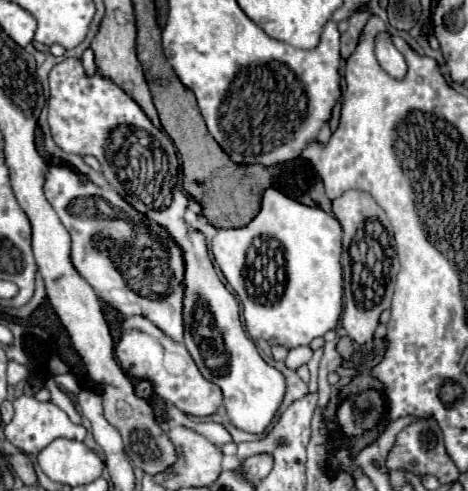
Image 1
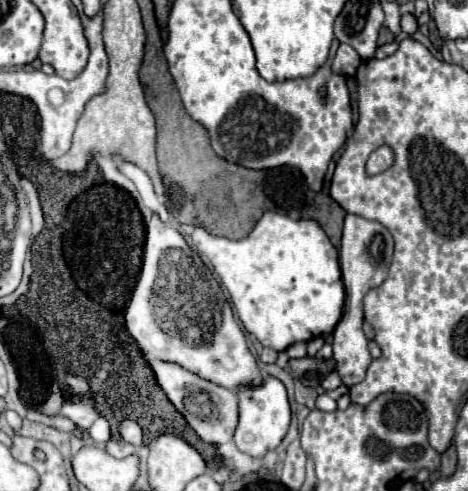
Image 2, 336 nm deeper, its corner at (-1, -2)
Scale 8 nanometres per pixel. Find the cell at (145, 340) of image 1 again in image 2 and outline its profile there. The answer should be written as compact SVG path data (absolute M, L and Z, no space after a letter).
M149 357L147 361L155 373L159 387L165 391L167 399L177 407L177 411L185 417L185 421L193 427L193 431L205 443L219 445L219 443L231 441L237 427L237 393L235 391L217 387L215 383L209 383L207 379L201 379L199 375L185 371L181 365L165 363L159 359L149 359Z

